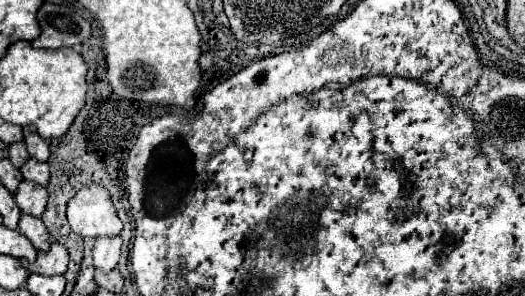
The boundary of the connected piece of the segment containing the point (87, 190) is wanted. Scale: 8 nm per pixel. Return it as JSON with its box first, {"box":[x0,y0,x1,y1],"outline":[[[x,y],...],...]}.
{"box":[66,183,122,237],"outline":[[[98,183],[82,187],[68,201],[66,215],[72,231],[80,237],[112,237],[122,231],[112,195]]]}

